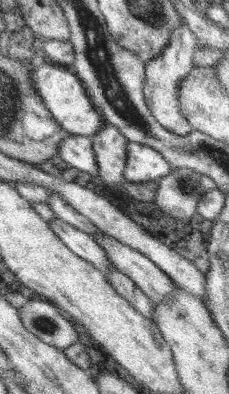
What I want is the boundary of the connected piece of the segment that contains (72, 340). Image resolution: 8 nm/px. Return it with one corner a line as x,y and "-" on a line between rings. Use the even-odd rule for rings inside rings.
29,301
19,308
19,318
23,327
35,334
39,340
62,351
77,343
73,326
59,314
59,308
49,302

